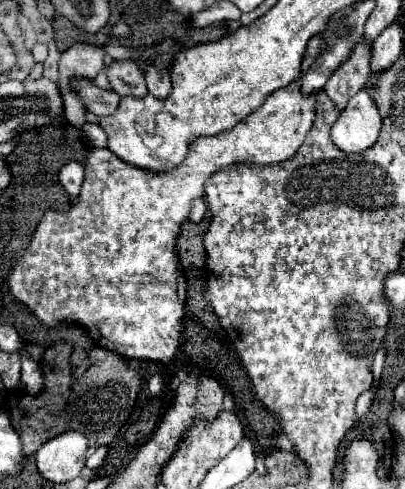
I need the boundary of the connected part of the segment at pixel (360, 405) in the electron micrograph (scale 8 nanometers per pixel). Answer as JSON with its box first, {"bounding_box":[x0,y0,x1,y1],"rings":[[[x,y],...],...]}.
{"bounding_box":[357,391,371,421],"rings":[[[367,391],[357,399],[357,421],[365,419],[365,415],[369,413],[369,407],[371,407],[371,393]]]}

